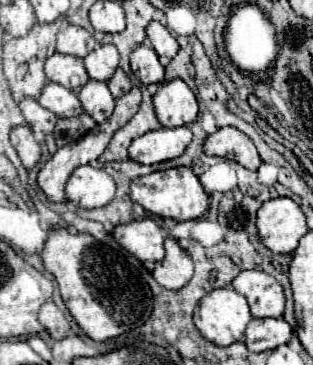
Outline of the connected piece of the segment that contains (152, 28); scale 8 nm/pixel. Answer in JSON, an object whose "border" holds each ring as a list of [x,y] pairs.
{"border":[[[151,20],[147,24],[145,32],[147,32],[147,38],[151,40],[153,50],[159,54],[159,58],[173,58],[177,54],[179,44],[177,44],[177,40],[169,34],[169,30],[161,22]]]}

